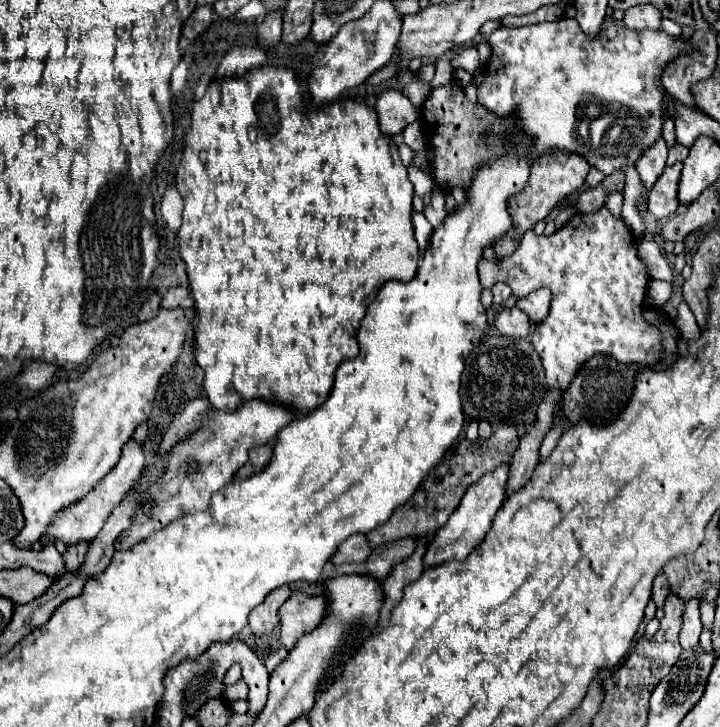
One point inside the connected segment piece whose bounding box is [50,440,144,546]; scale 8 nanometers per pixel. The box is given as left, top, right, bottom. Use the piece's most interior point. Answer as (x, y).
(85, 518)

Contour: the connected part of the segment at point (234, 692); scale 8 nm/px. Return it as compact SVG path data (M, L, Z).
M236 682L236 684L232 684L232 686L226 686L226 690L224 690L224 698L228 700L228 702L232 702L232 700L246 700L248 698L248 684L246 682Z

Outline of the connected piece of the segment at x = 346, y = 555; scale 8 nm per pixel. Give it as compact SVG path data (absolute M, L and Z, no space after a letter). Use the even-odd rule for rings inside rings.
M350 536L350 540L344 540L336 554L332 556L332 564L340 566L346 562L364 562L370 554L370 546L366 542L366 536Z

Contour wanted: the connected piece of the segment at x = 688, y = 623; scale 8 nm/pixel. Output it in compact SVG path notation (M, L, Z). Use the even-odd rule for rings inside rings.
M690 600L690 604L686 604L686 610L682 616L682 630L680 630L682 648L684 650L696 650L700 632L702 632L702 624L700 624L698 600Z

